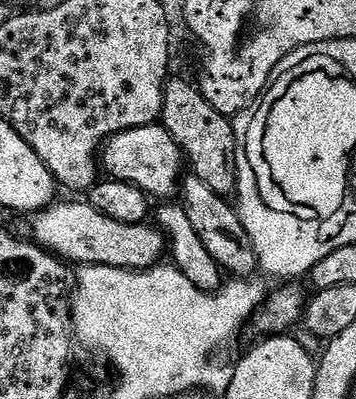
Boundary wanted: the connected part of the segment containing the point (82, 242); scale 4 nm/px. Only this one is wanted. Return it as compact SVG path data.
M55 201L29 219L33 241L67 263L83 266L111 266L121 270L148 270L163 261L168 243L157 225L149 221L122 224L101 214L89 201Z

